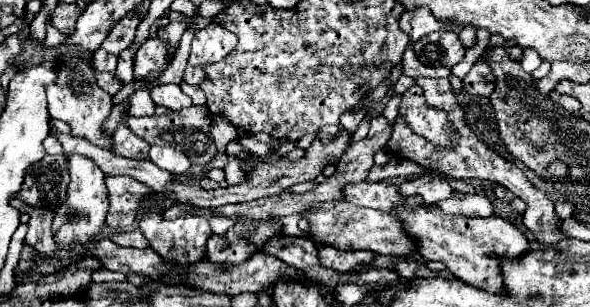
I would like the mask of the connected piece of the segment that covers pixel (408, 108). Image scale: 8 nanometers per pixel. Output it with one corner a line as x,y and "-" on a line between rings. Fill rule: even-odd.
419,85
409,87
401,95
399,103
399,115
405,119
407,127
425,137
427,141
435,143
443,149
453,149
459,141
457,131
453,129
453,123
447,117
447,111
441,111
437,107
431,107
423,99
423,89

